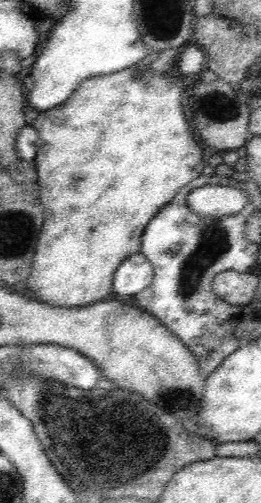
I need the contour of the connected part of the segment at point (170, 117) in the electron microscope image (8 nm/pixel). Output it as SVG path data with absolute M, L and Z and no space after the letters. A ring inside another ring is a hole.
M134 67L126 68L110 75L100 74L98 77L88 77L74 89L72 95L62 105L57 105L46 113L40 113L38 119L31 123L38 130L39 135L38 151L33 161L37 167L40 202L43 208L43 223L33 255L30 275L22 284L23 288L29 290L29 296L32 299L58 308L82 308L115 297L112 282L115 271L122 260L140 251L142 235L150 220L176 196L180 189L200 177L207 166L207 159L194 138L182 108L182 90L179 78L160 75L160 73L156 75L152 71L136 73Z

